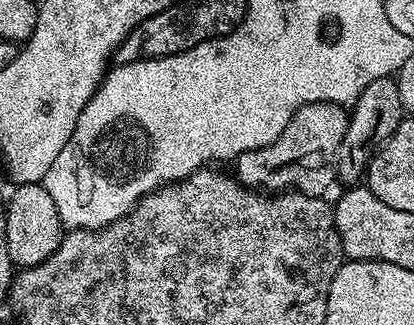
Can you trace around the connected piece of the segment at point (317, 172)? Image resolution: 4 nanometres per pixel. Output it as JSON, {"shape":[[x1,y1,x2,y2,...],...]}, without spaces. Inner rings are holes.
{"shape":[[338,102,305,104,273,144,234,159,234,177,241,185,260,192,298,192,314,198,326,195,326,190,337,182,337,159,348,117,348,111]]}

